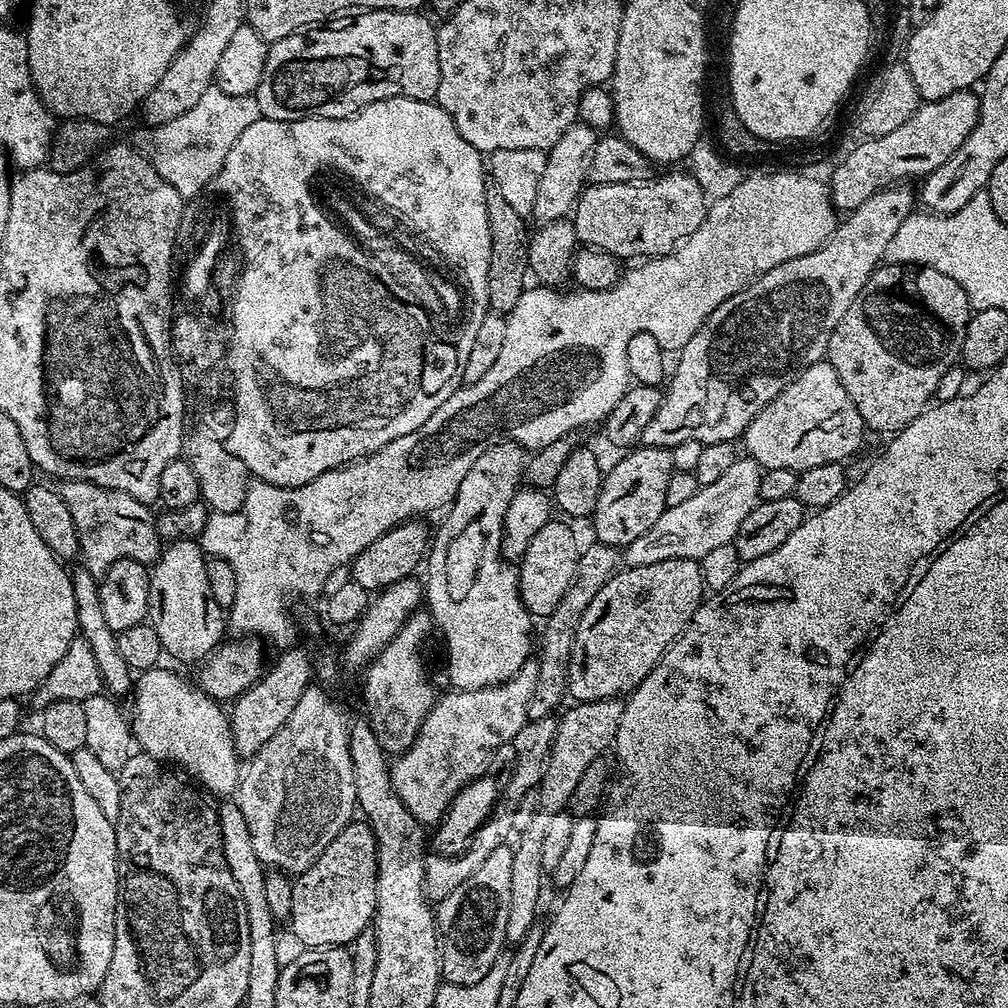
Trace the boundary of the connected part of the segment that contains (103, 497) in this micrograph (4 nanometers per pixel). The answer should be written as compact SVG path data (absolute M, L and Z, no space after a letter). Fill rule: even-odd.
M66 480L59 485L62 502L74 518L80 539L80 556L83 567L91 576L102 578L114 562L130 558L139 564L153 565L162 551L162 537L156 529L156 516L147 504L130 498L130 494L110 490L85 480Z

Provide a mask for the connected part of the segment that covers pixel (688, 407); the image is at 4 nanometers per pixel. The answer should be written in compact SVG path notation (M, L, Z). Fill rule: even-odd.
M901 182L875 192L866 198L866 202L862 202L862 206L851 209L845 215L848 216L845 220L843 217L837 223L821 248L774 266L774 270L768 270L741 292L726 298L726 302L722 302L722 306L718 306L718 310L706 318L694 338L690 338L690 342L679 349L680 361L673 372L671 369L658 414L654 414L646 430L642 430L639 443L646 448L672 449L678 446L678 442L691 440L701 440L704 445L727 440L739 441L753 418L785 388L800 369L816 364L827 355L834 327L838 326L870 274L881 267L888 254L890 238L898 234L898 226L902 226L902 222L906 222L906 218L914 211L918 196L908 187L907 183Z

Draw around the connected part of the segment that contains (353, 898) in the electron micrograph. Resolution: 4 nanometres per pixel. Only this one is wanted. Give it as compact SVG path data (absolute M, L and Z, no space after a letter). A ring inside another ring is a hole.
M350 822L292 885L290 925L305 949L351 945L376 914L376 839L367 822Z

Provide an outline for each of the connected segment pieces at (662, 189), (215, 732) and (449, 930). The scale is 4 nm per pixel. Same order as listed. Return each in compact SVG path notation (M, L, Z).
M672 170L669 176L660 176L632 184L594 184L589 183L581 192L576 202L574 215L571 217L576 227L576 239L581 245L597 248L617 258L624 256L640 256L639 258L655 258L664 256L678 244L684 243L698 226L702 226L706 201L702 186L687 171Z
M165 666L150 668L135 677L134 687L130 693L132 712L130 708L130 725L135 743L139 751L145 756L152 756L155 760L167 762L169 765L181 764L201 789L209 788L216 796L228 798L237 791L242 775L242 760L236 754L232 725L227 711L224 712L219 703L208 696L199 686L187 684L176 672L171 672Z
M507 843L498 846L462 886L435 905L436 929L440 931L440 975L447 983L474 986L474 982L482 982L490 974L490 966L505 951L513 866L512 848Z

